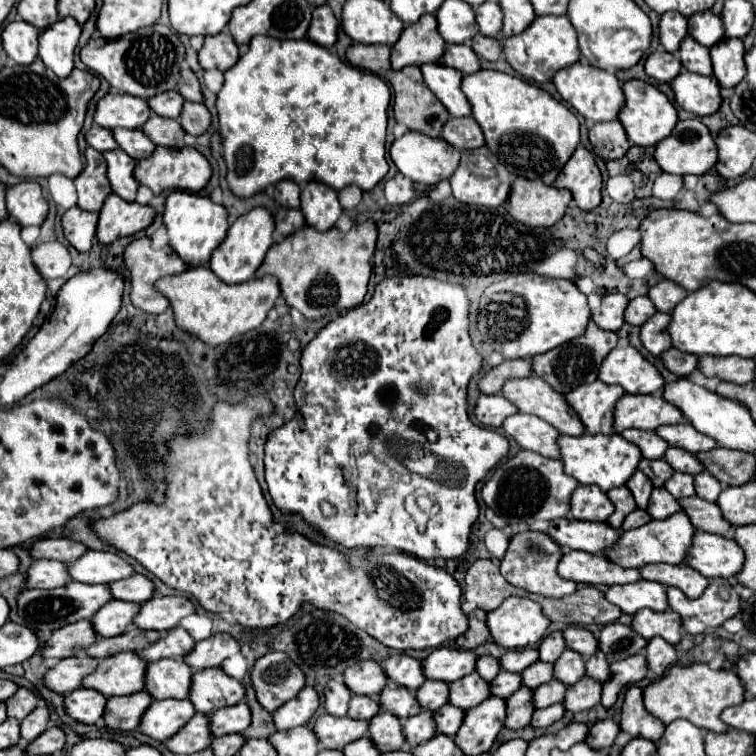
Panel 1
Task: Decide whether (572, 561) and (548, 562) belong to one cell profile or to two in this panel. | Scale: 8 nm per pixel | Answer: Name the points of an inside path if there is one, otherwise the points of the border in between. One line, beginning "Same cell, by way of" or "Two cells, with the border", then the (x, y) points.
Two cells, with the border (565, 550), (564, 556), (560, 559), (560, 564), (558, 565), (557, 572), (562, 577), (564, 577), (565, 580), (572, 580), (578, 584)

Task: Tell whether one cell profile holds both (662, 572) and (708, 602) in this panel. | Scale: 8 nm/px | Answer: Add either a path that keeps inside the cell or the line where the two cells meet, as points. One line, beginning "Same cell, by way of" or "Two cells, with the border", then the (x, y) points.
Two cells, with the border (667, 588), (669, 586), (677, 587), (685, 593), (685, 596), (688, 596), (690, 599), (697, 599), (709, 585)

